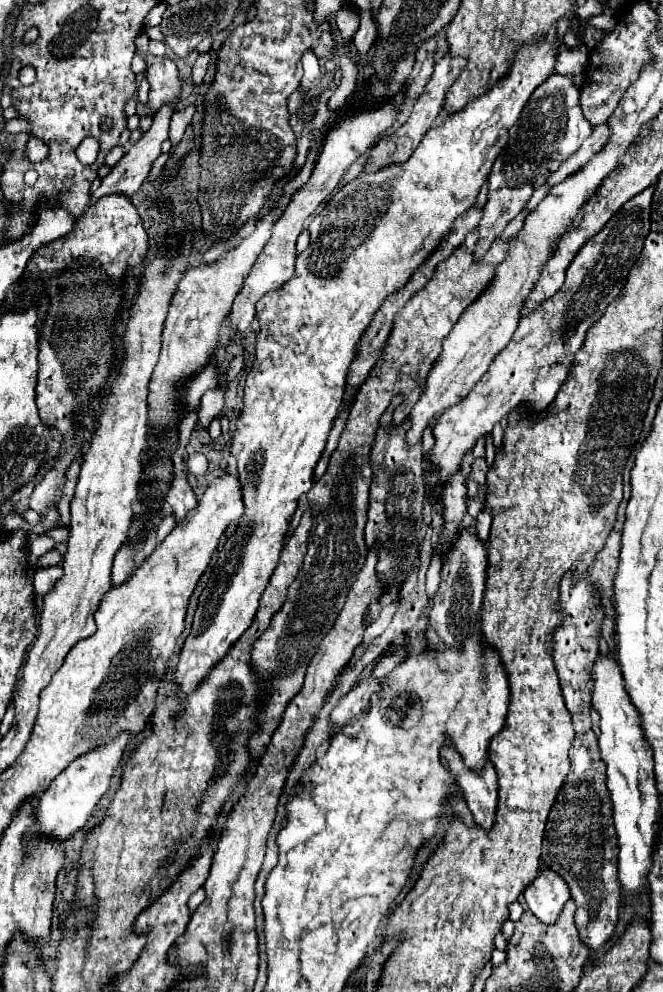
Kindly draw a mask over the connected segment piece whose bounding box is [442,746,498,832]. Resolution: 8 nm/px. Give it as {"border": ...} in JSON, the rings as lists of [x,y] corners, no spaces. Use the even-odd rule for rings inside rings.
{"border":[[[450,746],[442,750],[442,756],[446,758],[448,770],[454,772],[449,771],[456,784],[462,788],[466,804],[476,824],[488,832],[494,826],[496,806],[498,806],[498,780],[496,780],[494,766],[486,762],[486,768],[480,774],[476,774],[462,764],[460,754]]]}

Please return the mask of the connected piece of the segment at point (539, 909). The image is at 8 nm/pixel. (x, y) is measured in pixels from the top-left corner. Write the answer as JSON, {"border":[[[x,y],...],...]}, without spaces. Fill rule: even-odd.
{"border":[[[542,870],[524,892],[528,908],[542,924],[554,924],[570,898],[568,884],[552,870]]]}

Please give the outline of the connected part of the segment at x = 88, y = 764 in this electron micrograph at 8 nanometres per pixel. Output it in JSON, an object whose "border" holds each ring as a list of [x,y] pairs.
{"border":[[[124,732],[114,742],[82,754],[64,772],[60,772],[52,780],[50,788],[38,800],[34,832],[56,836],[58,840],[66,840],[70,834],[74,834],[78,828],[82,828],[86,824],[88,816],[92,814],[92,810],[96,808],[96,804],[100,802],[100,798],[110,788],[112,776],[114,776],[114,772],[122,760],[122,754],[124,754],[128,740],[130,740],[130,734]]]}

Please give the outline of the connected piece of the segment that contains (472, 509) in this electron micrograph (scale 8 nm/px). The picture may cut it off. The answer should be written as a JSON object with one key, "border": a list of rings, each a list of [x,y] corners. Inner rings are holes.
{"border":[[[480,494],[478,498],[476,498],[476,496],[474,496],[474,498],[468,498],[468,514],[470,514],[472,518],[476,518],[478,512],[482,512],[484,504],[486,504],[486,496],[484,496],[484,494]]]}

